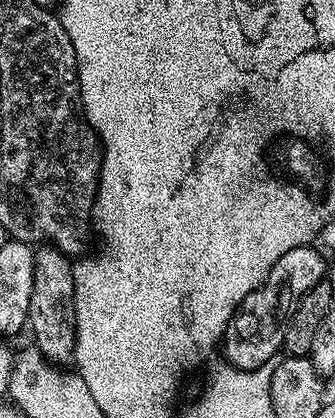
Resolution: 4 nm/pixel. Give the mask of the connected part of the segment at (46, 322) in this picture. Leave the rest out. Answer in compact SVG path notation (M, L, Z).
M54 246L35 249L33 286L31 287L27 327L31 330L34 346L49 364L68 366L76 354L76 299L74 298L73 261Z

